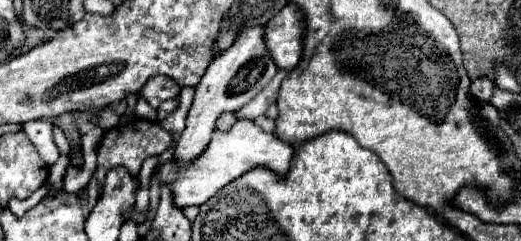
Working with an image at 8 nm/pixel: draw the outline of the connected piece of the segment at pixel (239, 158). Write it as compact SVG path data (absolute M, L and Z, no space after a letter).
M237 120L235 126L229 132L213 132L213 138L207 146L207 150L197 158L197 162L179 168L175 162L167 162L159 168L161 186L169 186L175 196L175 204L185 206L201 206L205 204L217 190L227 186L229 182L237 180L241 174L263 166L271 172L285 176L291 168L291 158L295 154L295 148L283 140L279 140L275 134L269 134L261 130L253 120Z

